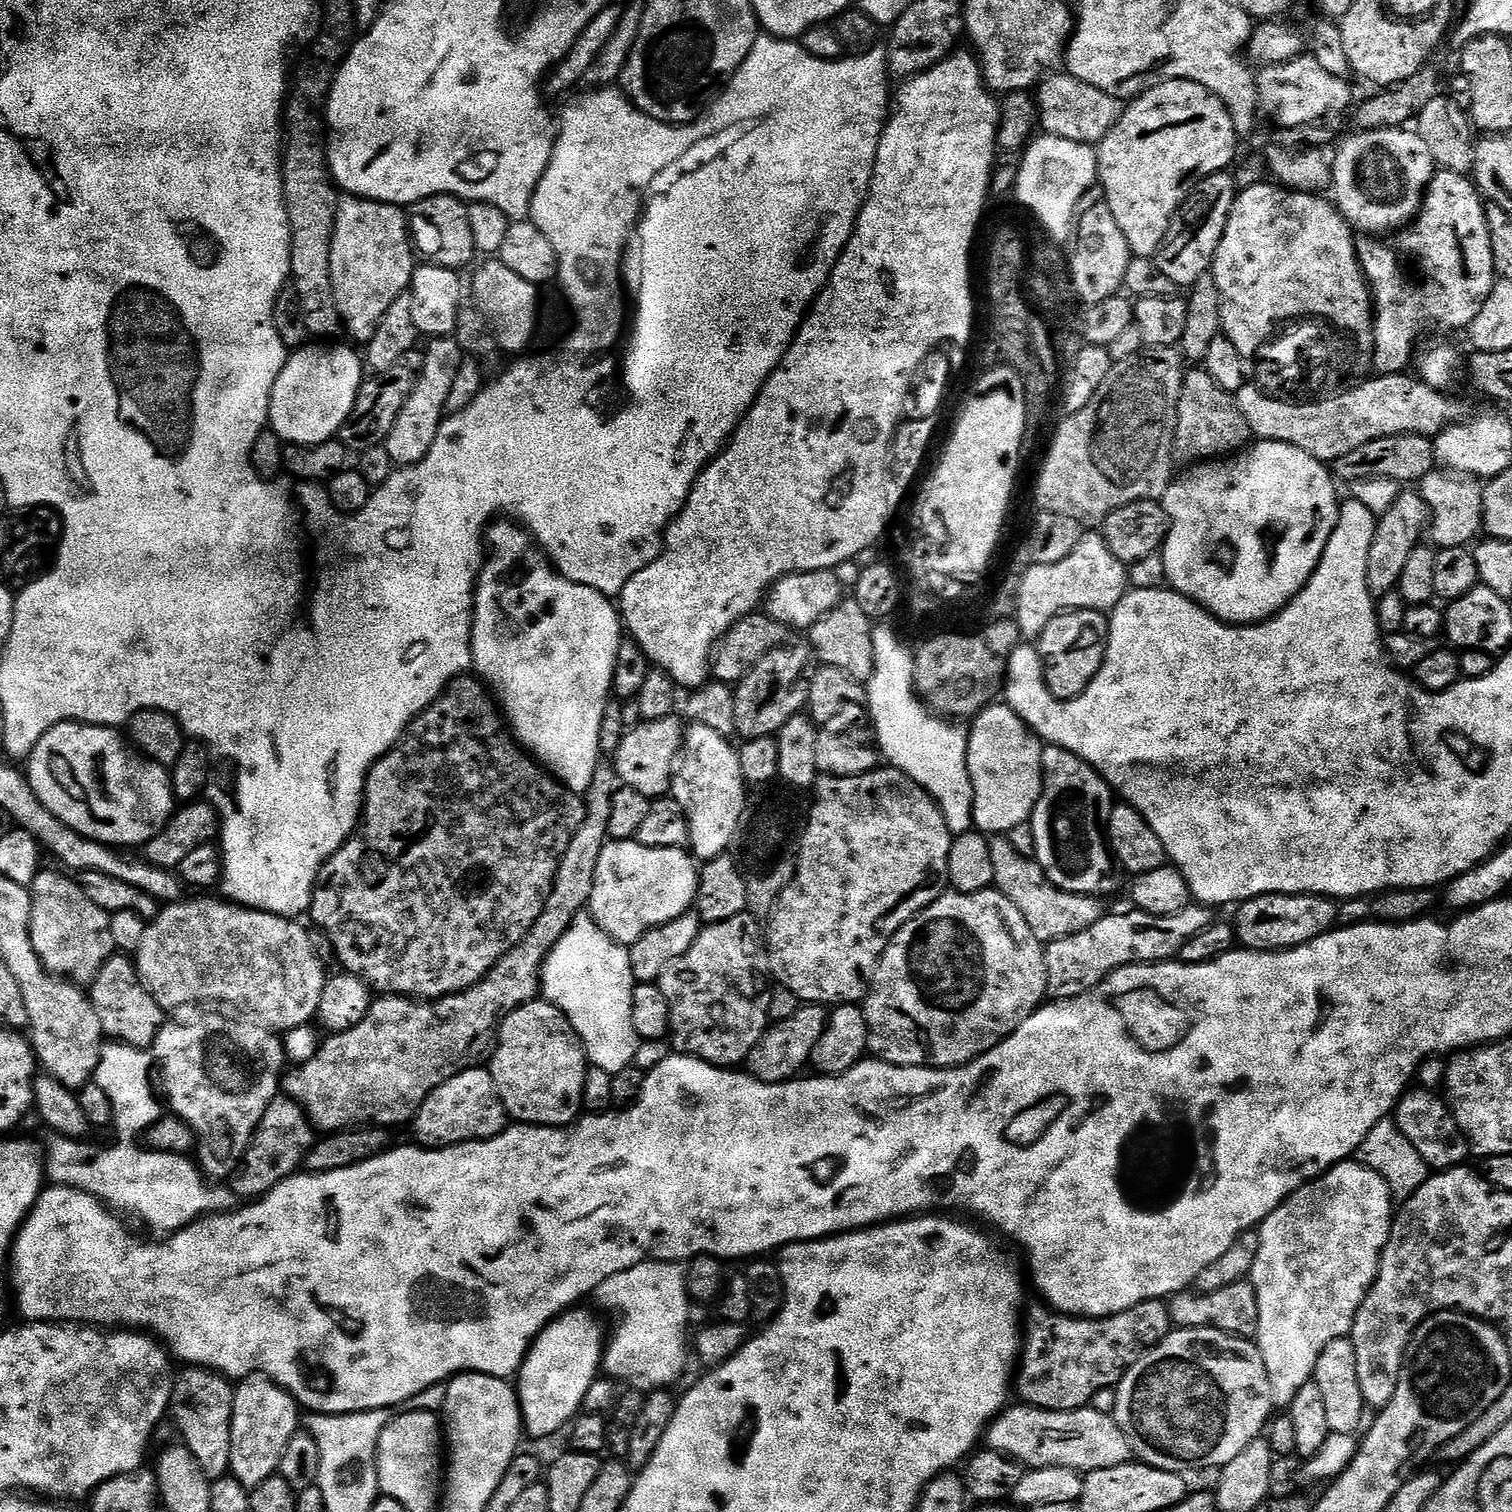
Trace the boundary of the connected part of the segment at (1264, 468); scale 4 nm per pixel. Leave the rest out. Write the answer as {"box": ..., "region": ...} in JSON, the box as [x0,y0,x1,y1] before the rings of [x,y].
{"box":[1162,440,1338,626],"region":[[[1261,440],[1227,458],[1196,462],[1189,468],[1192,469],[1185,476],[1177,475],[1173,479],[1162,497],[1164,513],[1168,517],[1168,535],[1164,537],[1162,549],[1164,576],[1168,579],[1167,587],[1199,604],[1217,620],[1223,620],[1225,624],[1243,626],[1261,620],[1269,620],[1276,613],[1282,611],[1308,585],[1308,579],[1312,577],[1312,573],[1315,572],[1318,562],[1326,550],[1326,542],[1332,533],[1334,515],[1338,506],[1338,499],[1336,500],[1337,481],[1331,471],[1321,461],[1310,458],[1310,454],[1306,454],[1306,450],[1298,450],[1298,446],[1290,446],[1273,440]]]}

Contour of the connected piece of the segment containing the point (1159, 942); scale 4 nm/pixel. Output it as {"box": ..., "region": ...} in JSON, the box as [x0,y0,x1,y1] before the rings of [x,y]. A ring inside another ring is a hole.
{"box":[1044,902,1214,1001],"region":[[[1190,902],[1178,914],[1155,916],[1127,910],[1117,916],[1106,914],[1094,926],[1073,936],[1047,941],[1044,948],[1044,987],[1053,1001],[1069,1000],[1101,984],[1111,972],[1131,964],[1158,964],[1171,961],[1201,930],[1214,922],[1207,904]]]}

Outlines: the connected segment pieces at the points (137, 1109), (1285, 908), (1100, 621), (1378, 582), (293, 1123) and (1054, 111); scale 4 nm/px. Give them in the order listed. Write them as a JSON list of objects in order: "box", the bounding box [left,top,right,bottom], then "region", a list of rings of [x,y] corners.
[{"box":[94,1042,162,1140],"region":[[[108,1042],[100,1050],[94,1083],[106,1090],[106,1098],[110,1098],[112,1107],[114,1129],[124,1140],[131,1136],[139,1137],[162,1115],[160,1104],[152,1093],[152,1084],[148,1081],[148,1064],[150,1065],[149,1053],[131,1048],[129,1044]]]},{"box":[1235,894,1337,952],"region":[[[1270,894],[1256,896],[1243,901],[1235,909],[1236,942],[1241,949],[1250,952],[1285,952],[1288,948],[1297,948],[1309,944],[1314,938],[1325,936],[1337,927],[1337,901],[1326,896],[1310,894]]]},{"box":[1038,610,1108,700],"region":[[[1074,610],[1055,616],[1038,638],[1040,667],[1048,693],[1056,700],[1072,700],[1082,695],[1098,674],[1108,645],[1108,620],[1105,613]]]},{"box":[1366,490,1426,597],"region":[[[1404,490],[1394,498],[1390,510],[1379,513],[1374,530],[1374,542],[1370,546],[1370,554],[1366,562],[1366,582],[1373,597],[1393,591],[1399,585],[1402,569],[1406,566],[1406,558],[1421,543],[1426,532],[1426,507],[1419,491]]]},{"box":[230,1098,314,1202],"region":[[[277,1098],[273,1100],[266,1110],[262,1122],[252,1135],[252,1141],[239,1168],[230,1177],[232,1193],[237,1198],[243,1198],[248,1202],[265,1196],[271,1188],[301,1171],[304,1158],[313,1143],[314,1129],[308,1118],[308,1113],[290,1099]]]},{"box":[1034,74,1122,145],"region":[[[1049,74],[1040,81],[1034,92],[1038,109],[1038,124],[1049,136],[1066,138],[1079,144],[1099,145],[1120,119],[1122,104],[1110,92],[1103,92],[1067,74]]]}]

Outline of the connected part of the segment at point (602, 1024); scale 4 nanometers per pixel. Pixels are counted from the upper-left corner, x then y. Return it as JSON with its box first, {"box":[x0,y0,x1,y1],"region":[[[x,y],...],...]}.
{"box":[540,914,641,1072],"region":[[[581,914],[575,916],[572,920],[571,926],[566,930],[566,934],[562,934],[562,938],[558,938],[558,942],[548,951],[548,956],[544,959],[544,967],[540,970],[540,987],[542,989],[543,999],[552,1004],[558,1010],[562,1010],[562,1014],[568,1020],[568,1025],[572,1027],[575,1039],[582,1045],[587,1063],[594,1068],[601,1068],[607,1072],[621,1072],[624,1068],[633,1067],[633,1058],[635,1052],[638,1050],[641,1039],[636,1035],[632,1019],[630,1018],[630,1010],[632,1009],[632,990],[634,981],[632,978],[632,971],[630,970],[630,954],[628,948],[623,944],[618,944],[611,940],[603,930],[600,929],[591,918],[591,915]]]}

